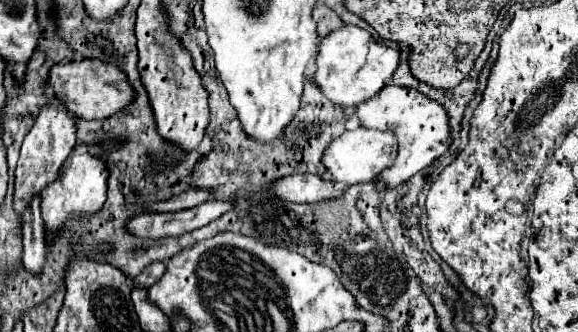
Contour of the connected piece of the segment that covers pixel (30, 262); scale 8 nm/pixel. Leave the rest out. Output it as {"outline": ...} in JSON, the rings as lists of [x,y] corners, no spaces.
{"outline":[[[34,200],[24,212],[24,268],[38,276],[44,268],[46,246],[44,246],[44,226],[40,216],[40,202]]]}

